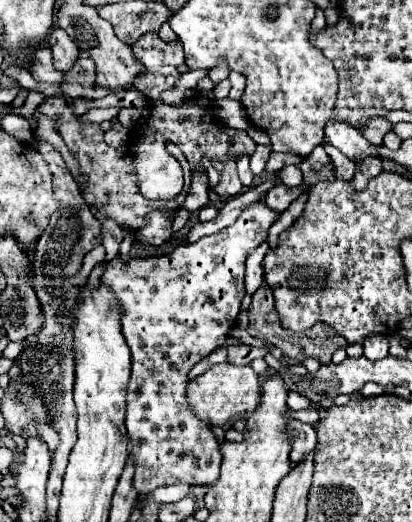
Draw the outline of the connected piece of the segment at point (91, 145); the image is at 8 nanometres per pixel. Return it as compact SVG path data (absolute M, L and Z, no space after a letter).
M50 95L46 97L40 107L38 107L42 113L46 113L56 125L58 125L58 131L62 135L62 139L66 141L66 145L70 147L70 151L78 157L80 161L80 171L86 179L86 189L82 191L84 193L84 199L86 203L92 207L94 203L100 203L102 205L102 213L96 213L96 217L112 217L116 219L120 225L124 227L130 227L130 229L138 229L142 225L142 219L146 213L154 211L154 209L174 209L174 201L176 201L176 209L182 205L184 201L184 195L186 195L186 189L190 187L190 167L188 167L188 161L186 157L182 155L182 151L176 147L176 145L170 145L166 143L168 147L168 153L174 155L178 159L178 163L182 165L182 171L184 171L184 191L180 195L176 195L174 199L170 201L150 201L150 199L144 199L138 189L136 189L136 175L134 175L134 167L132 165L132 156L128 153L127 147L121 147L115 149L114 147L108 147L104 143L104 135L102 135L102 129L98 125L80 125L78 119L72 115L72 109L68 107L66 103L66 97L60 95Z

